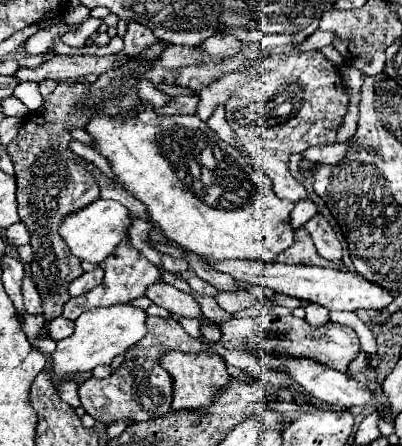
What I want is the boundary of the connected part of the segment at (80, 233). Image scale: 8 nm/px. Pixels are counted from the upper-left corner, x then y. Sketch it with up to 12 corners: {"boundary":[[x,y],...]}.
{"boundary":[[95,200],[59,224],[79,260],[103,262],[127,238],[127,208]]}

